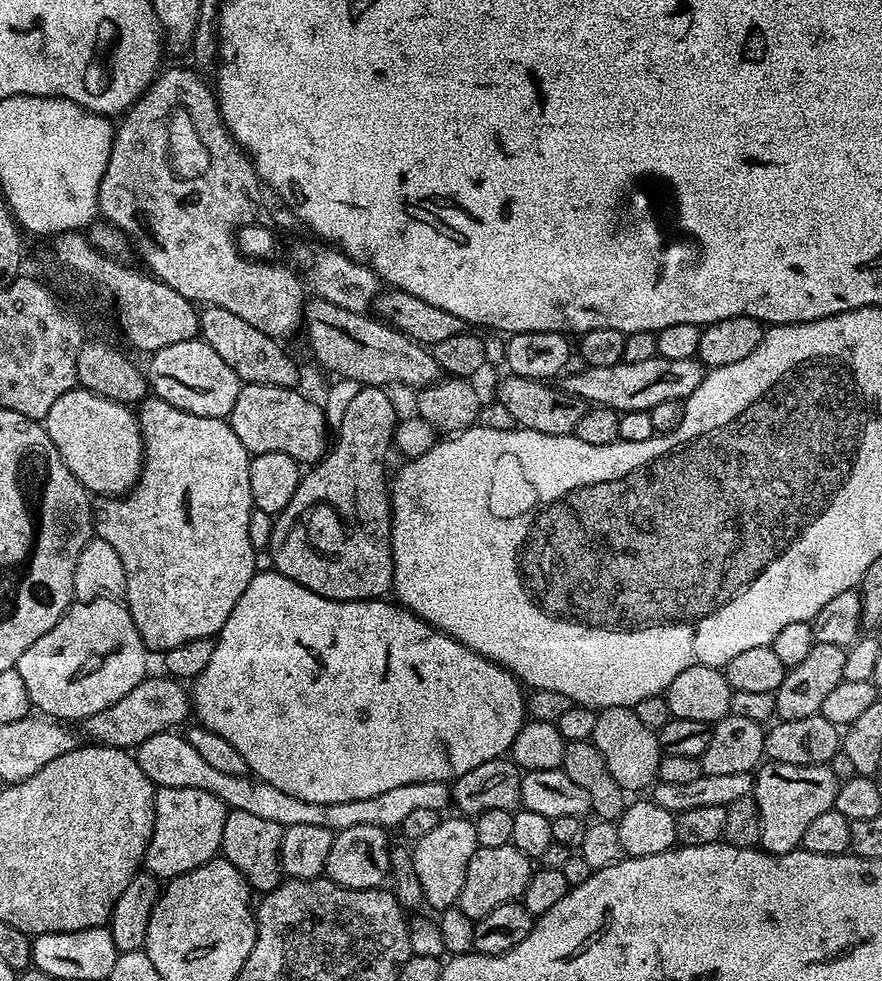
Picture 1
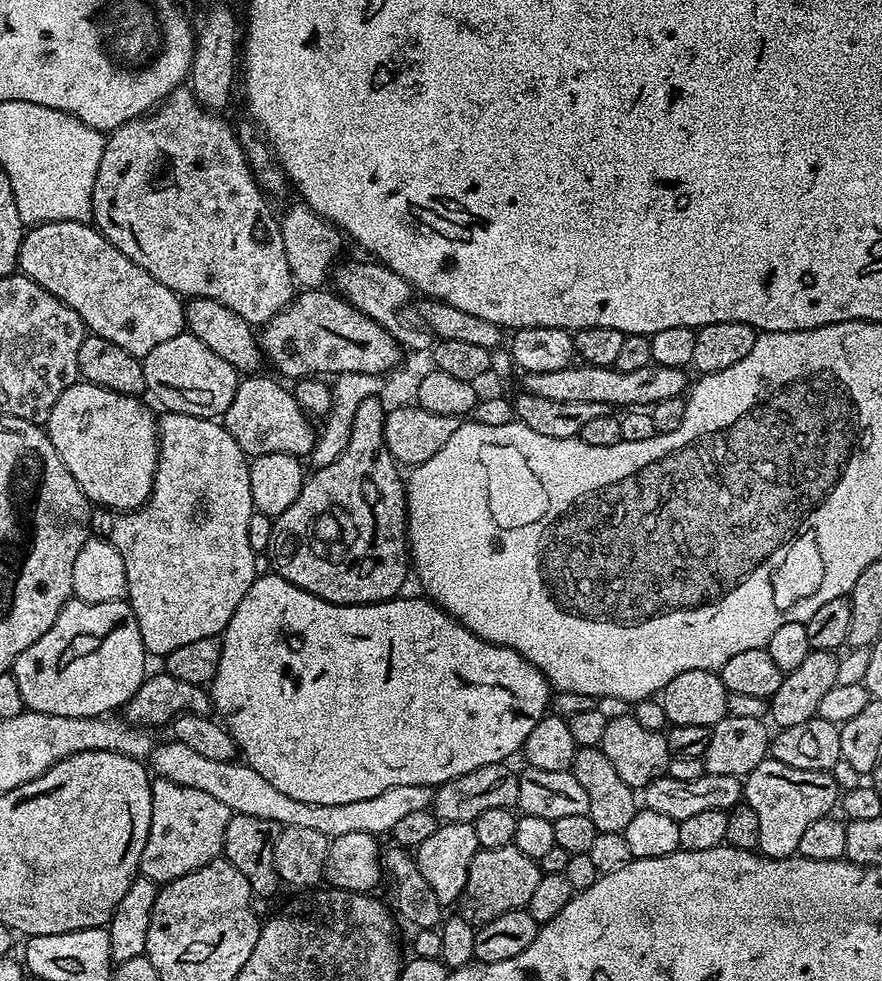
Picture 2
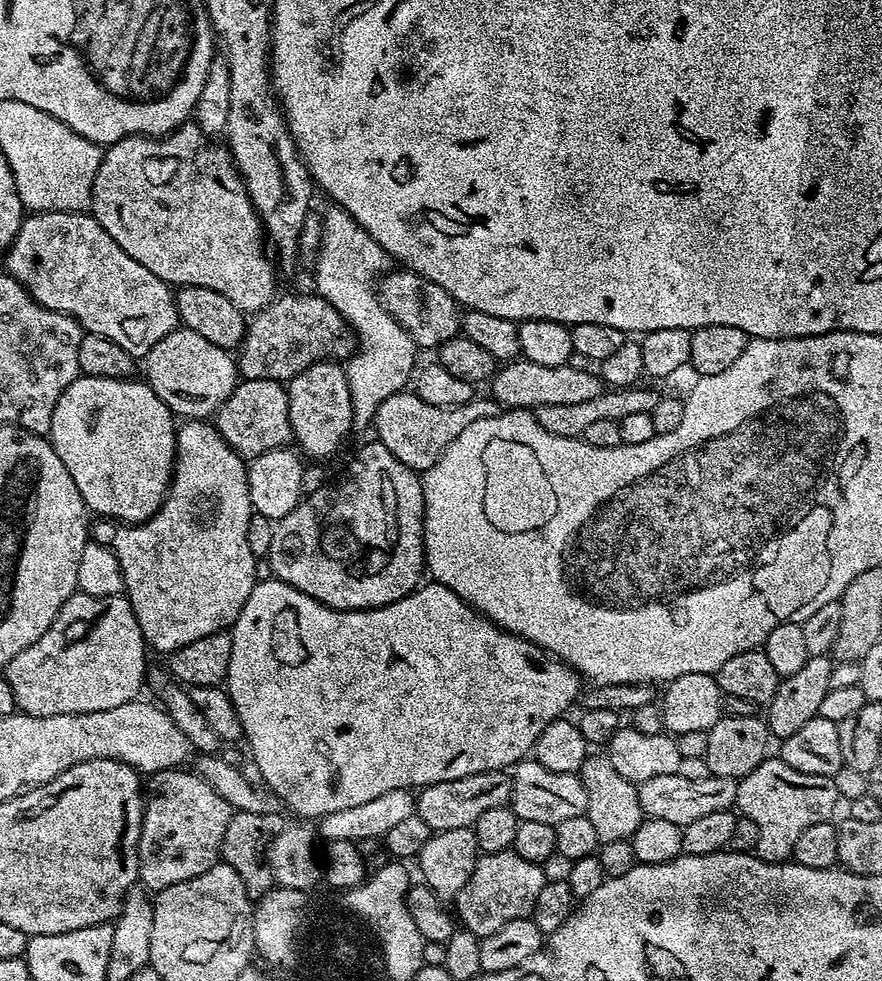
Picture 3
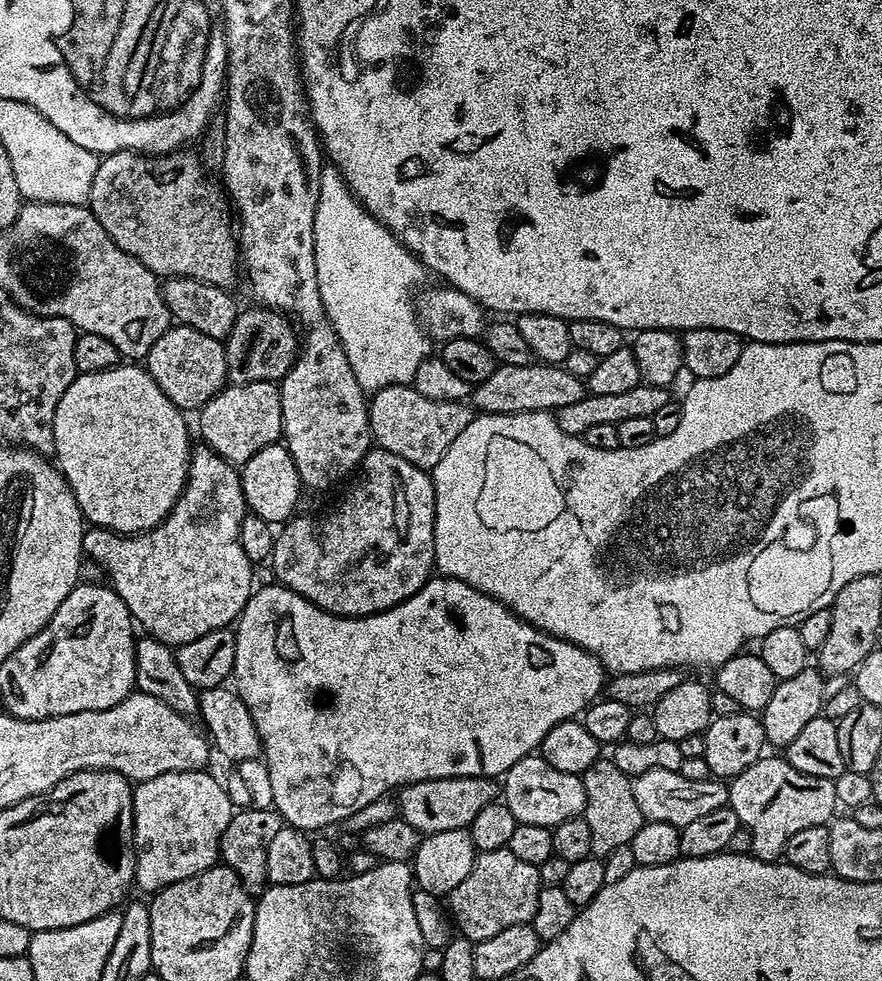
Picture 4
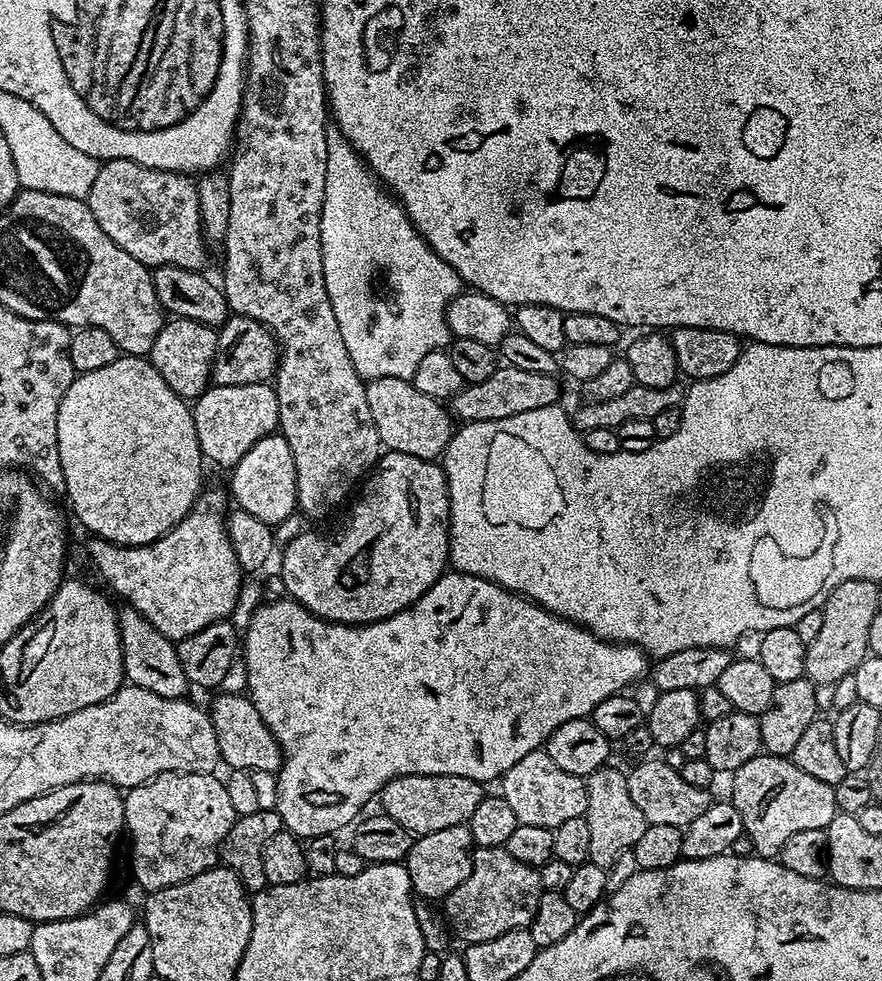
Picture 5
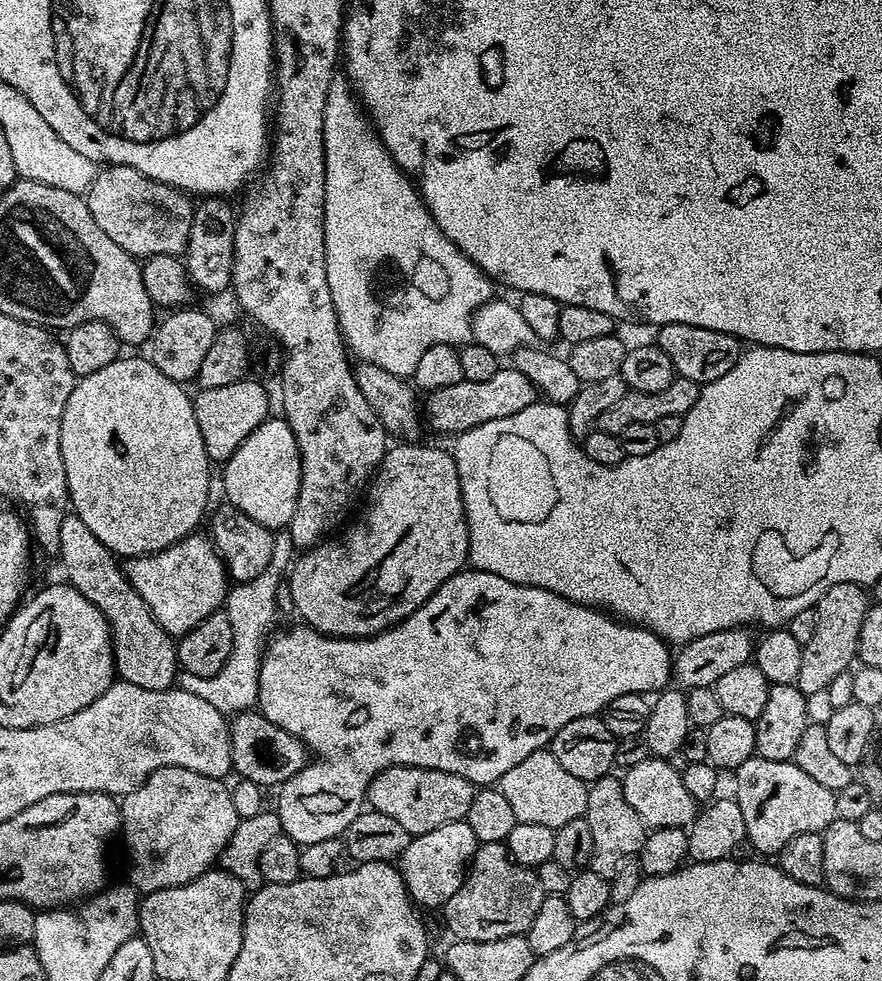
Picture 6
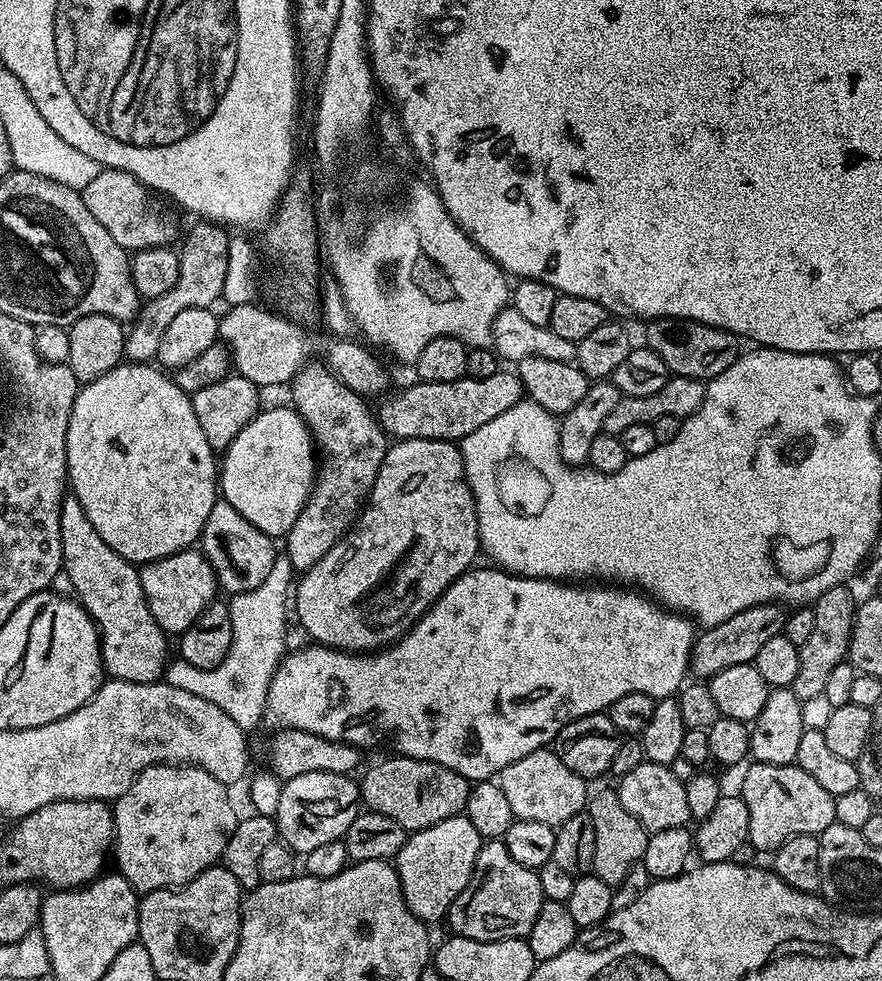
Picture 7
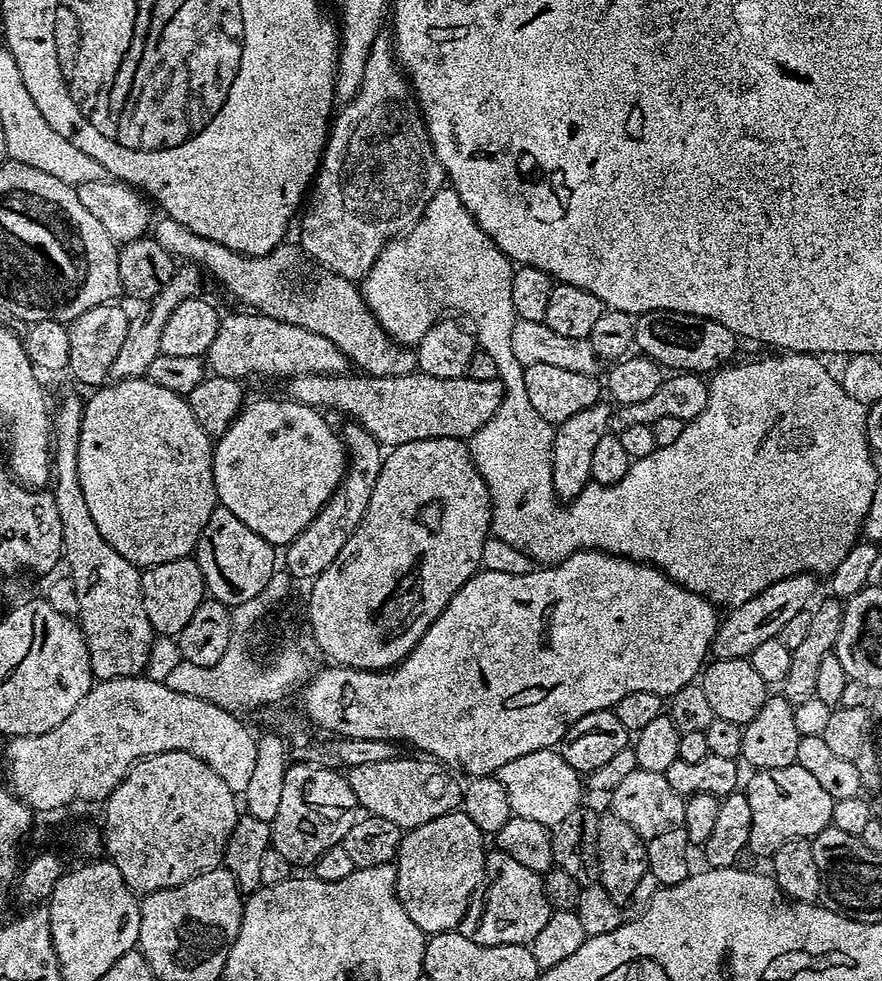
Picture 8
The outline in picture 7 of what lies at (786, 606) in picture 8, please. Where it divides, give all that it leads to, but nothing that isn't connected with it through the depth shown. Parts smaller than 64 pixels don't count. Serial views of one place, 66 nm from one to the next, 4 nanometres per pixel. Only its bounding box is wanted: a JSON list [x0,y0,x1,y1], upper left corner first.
[691,603,789,678]

